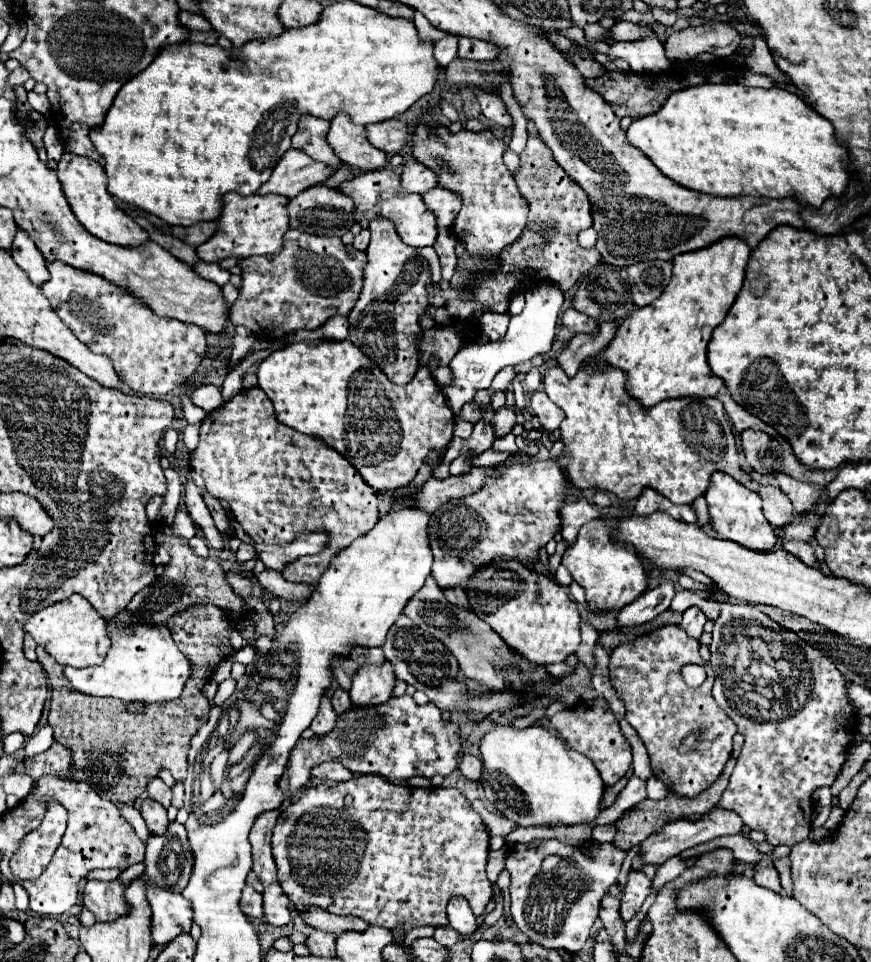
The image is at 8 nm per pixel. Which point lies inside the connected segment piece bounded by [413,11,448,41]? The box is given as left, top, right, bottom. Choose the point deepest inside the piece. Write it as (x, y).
(425, 30)

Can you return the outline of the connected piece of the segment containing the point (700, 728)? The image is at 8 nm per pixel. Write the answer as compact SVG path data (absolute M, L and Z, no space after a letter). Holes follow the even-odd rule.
M665 626L615 648L609 662L609 674L619 698L625 702L625 720L637 730L647 746L653 774L665 782L671 792L692 798L719 778L731 756L737 728L711 696L713 674L709 672L699 688L689 688L681 678L681 668L685 664L707 664L699 656L699 642L689 638L679 626ZM695 732L699 732L695 750L681 754L679 744Z

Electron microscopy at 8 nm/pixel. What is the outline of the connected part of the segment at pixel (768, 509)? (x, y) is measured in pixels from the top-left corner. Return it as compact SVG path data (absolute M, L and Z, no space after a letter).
M761 486L761 492L759 492L761 500L763 500L763 512L765 512L765 518L771 522L771 524L791 524L791 516L793 514L793 504L791 500L775 486Z

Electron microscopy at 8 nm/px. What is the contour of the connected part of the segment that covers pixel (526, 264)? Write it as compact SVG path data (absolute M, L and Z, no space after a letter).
M527 122L527 148L521 152L521 166L513 174L519 192L529 202L529 218L523 236L499 256L499 268L493 274L475 276L467 286L461 298L479 302L489 312L507 312L509 296L513 290L519 290L525 280L529 286L539 280L551 280L563 292L567 292L589 268L593 268L601 256L595 248L581 248L577 242L577 234L593 224L591 218L591 202L589 196L579 188L579 184L571 182L567 172L555 164L551 150L541 142L537 128Z

